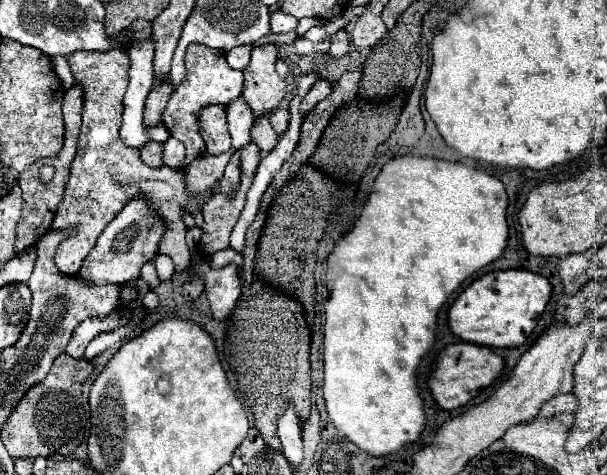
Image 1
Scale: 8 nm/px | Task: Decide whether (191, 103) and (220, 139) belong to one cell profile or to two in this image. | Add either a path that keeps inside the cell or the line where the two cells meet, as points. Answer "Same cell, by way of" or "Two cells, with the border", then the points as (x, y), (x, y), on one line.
Two cells, with the border (207, 152), (204, 139), (199, 133), (198, 118), (200, 117), (200, 112), (211, 105), (225, 107)

